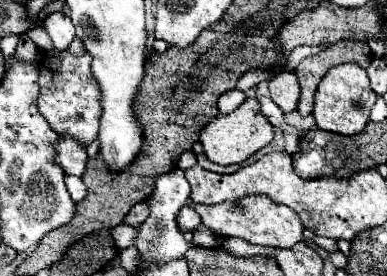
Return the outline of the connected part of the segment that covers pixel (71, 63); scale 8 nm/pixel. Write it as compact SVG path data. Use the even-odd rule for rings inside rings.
M40 26L30 28L28 36L42 50L42 60L38 64L42 68L40 94L36 100L40 114L58 136L70 136L82 148L88 148L98 136L98 114L102 112L102 108L98 106L98 86L94 86L94 78L90 78L90 56L86 54L78 38L74 38L74 42L60 54L52 52L52 40Z

